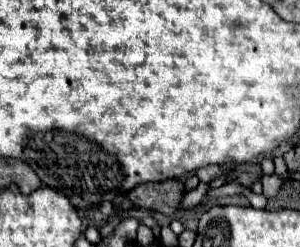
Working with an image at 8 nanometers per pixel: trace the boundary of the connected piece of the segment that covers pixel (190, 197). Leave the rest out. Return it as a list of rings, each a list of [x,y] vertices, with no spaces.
[[[200,182],[195,189],[187,191],[184,194],[180,203],[180,208],[191,209],[199,205],[209,188],[209,184]]]

